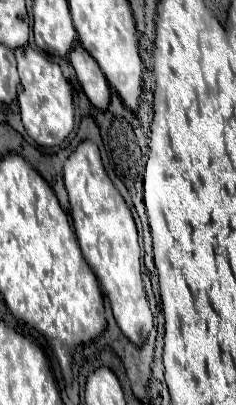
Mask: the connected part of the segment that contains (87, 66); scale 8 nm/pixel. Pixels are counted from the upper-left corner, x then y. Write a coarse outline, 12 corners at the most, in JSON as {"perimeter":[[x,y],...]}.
{"perimeter":[[76,45],[70,65],[96,109],[110,103],[110,85],[98,63]]}

